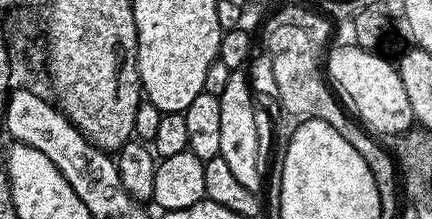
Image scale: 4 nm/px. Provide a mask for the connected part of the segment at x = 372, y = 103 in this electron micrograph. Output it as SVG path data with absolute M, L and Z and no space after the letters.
M355 46L334 48L326 56L326 76L335 91L346 101L355 119L380 138L394 138L413 127L410 98L406 98L406 86L402 86L399 67L393 61L391 64L383 60L381 53L376 50Z

